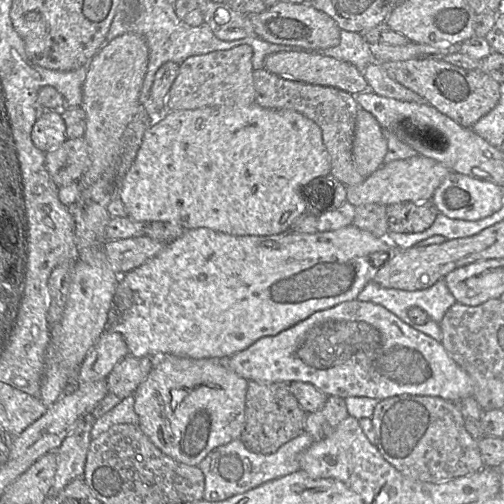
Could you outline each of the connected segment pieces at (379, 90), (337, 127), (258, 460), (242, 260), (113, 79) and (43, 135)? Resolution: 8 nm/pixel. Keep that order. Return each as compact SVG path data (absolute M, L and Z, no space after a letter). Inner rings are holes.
M372 61L364 70L363 75L371 90L384 97L400 101L429 104L425 98L391 79L378 61Z
M266 69L253 72L255 102L264 108L290 109L313 120L322 131L322 139L330 158L330 174L344 186L354 186L365 178L355 168L352 145L359 104L354 96L344 90L289 80Z
M303 431L269 455L251 452L240 439L213 449L198 465L205 479L203 499L208 502L223 501L268 481L297 472L300 469L300 455L312 445L313 441L313 438Z
M354 225L335 231L317 231L313 234L298 234L288 231L283 234L269 236L234 236L206 227L188 229L179 238L165 244L156 256L137 268L121 274L112 301L112 317L108 327L124 337L129 354L135 357L175 355L193 359L212 358L225 361L233 354L248 348L262 337L277 335L318 311L357 299L366 284L373 280L379 268L389 260L391 247L393 245L387 237L377 238Z
M128 32L105 42L88 63L87 75L82 87L81 107L86 113L84 138L90 148L90 165L79 180L81 191L99 177L118 152L124 131L139 110L139 95L147 71L148 59L149 49L146 40L137 33Z
M46 110L32 130L34 144L45 153L58 148L67 138L66 124L60 111Z

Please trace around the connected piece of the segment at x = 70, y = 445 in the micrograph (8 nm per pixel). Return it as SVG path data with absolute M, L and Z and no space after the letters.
M91 413L80 418L55 451L57 465L49 496L58 494L76 477L83 477L94 421Z

